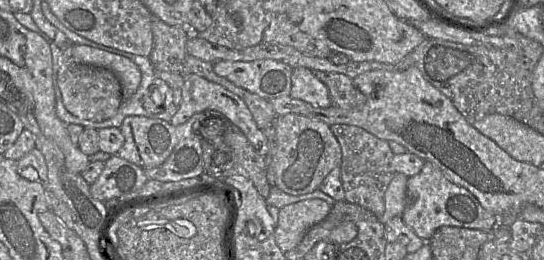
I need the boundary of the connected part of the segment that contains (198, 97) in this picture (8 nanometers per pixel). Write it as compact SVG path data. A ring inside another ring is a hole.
M197 74L187 75L184 78L182 87L181 103L170 123L173 126L179 126L188 121L193 115L206 110L215 110L225 115L244 133L261 156L266 157L268 155L268 142L263 134L263 130L257 126L249 108L240 97L227 90L222 85L209 81Z

